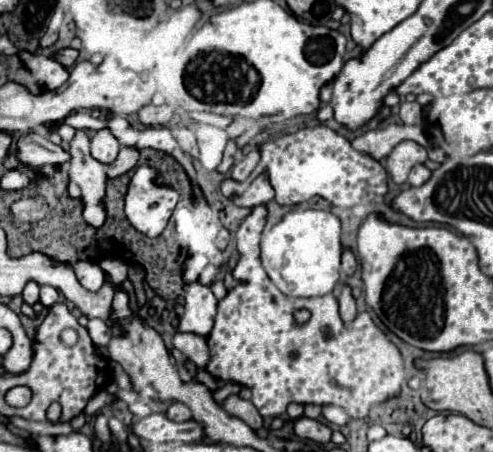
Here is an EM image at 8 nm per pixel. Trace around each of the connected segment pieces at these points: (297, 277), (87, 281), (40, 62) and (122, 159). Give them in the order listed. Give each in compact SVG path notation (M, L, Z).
M293 209L263 233L261 261L279 291L291 297L319 297L335 289L341 265L341 223L331 211Z
M79 261L79 263L75 263L73 269L75 269L75 275L77 275L79 283L89 291L97 291L105 283L107 275L103 273L103 269L97 263Z
M21 51L19 55L25 67L33 73L35 81L49 91L59 89L69 77L69 71L51 57L45 57L41 53L25 53L25 51Z
M123 147L117 155L117 159L107 165L107 177L113 179L113 177L119 177L123 173L127 173L129 169L133 169L137 165L137 159L139 159L139 151L133 149L133 147Z

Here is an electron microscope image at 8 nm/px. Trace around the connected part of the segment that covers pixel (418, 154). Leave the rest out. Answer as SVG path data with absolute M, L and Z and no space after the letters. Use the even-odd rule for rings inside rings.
M403 141L391 151L385 165L387 165L391 179L397 185L401 185L401 183L407 181L411 167L417 165L417 163L425 163L425 161L427 161L427 149L425 147L421 147L415 141Z

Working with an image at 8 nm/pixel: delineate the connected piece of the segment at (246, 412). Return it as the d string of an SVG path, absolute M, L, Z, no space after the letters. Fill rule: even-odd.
M231 395L223 409L231 415L231 417L237 417L237 419L243 419L253 431L259 431L263 429L263 417L259 415L259 411L249 403L249 401L243 401L239 395Z

